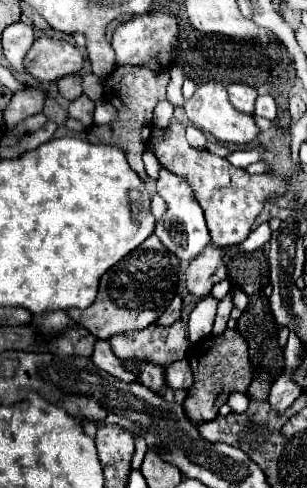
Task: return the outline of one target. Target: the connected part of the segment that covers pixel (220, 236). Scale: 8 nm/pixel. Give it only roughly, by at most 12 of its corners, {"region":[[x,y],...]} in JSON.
{"region":[[185,127],[153,133],[159,163],[191,183],[218,248],[247,239],[289,179],[251,175],[191,149]]}

